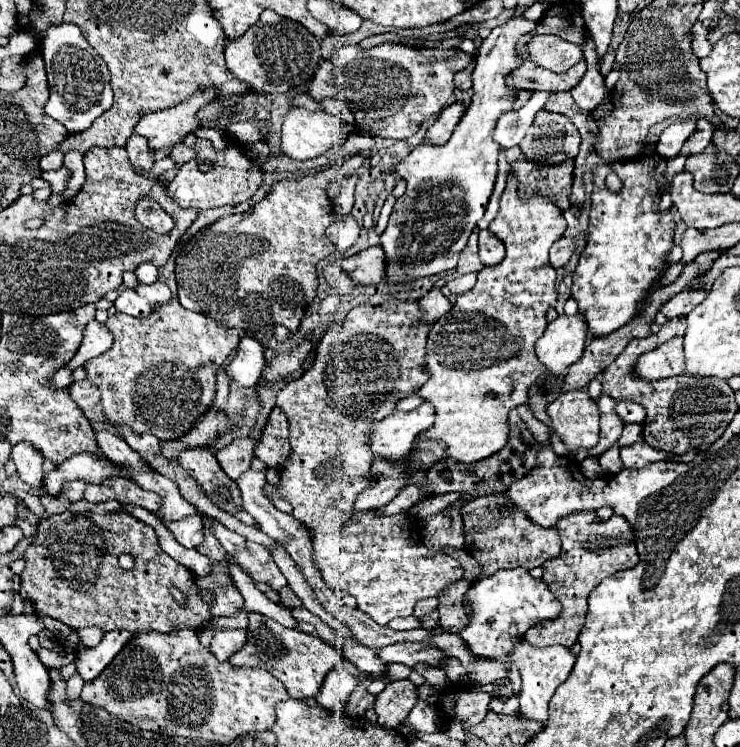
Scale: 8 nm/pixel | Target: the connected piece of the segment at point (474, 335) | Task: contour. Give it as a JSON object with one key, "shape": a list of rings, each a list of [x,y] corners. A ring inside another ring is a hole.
{"shape":[[[514,174],[508,178],[508,186],[500,198],[500,210],[490,224],[494,232],[506,246],[506,256],[500,264],[484,268],[478,272],[478,282],[472,290],[458,296],[452,310],[438,318],[428,334],[428,356],[426,368],[430,380],[418,390],[418,396],[432,402],[436,408],[436,422],[432,428],[422,432],[422,440],[442,440],[448,444],[448,458],[470,464],[492,456],[502,450],[508,440],[508,414],[512,408],[528,404],[528,390],[546,368],[536,358],[534,342],[542,336],[548,326],[546,314],[556,306],[558,294],[554,290],[556,270],[548,264],[550,246],[562,238],[566,230],[566,220],[562,212],[546,196],[534,196],[528,202],[520,200]]]}

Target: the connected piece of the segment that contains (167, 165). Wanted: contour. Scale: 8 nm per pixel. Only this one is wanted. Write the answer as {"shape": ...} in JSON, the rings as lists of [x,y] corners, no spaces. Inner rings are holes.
{"shape":[[[160,158],[160,160],[156,160],[154,162],[154,168],[150,170],[150,172],[142,172],[142,170],[138,170],[138,174],[140,176],[144,176],[144,178],[158,178],[162,172],[166,172],[166,170],[170,170],[170,168],[174,168],[176,166],[176,162],[170,162],[170,158]]]}

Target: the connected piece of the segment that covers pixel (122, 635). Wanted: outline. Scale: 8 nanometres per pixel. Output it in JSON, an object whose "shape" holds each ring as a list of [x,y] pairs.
{"shape":[[[112,630],[106,632],[104,640],[96,648],[86,648],[84,652],[76,652],[76,662],[78,662],[78,674],[86,680],[92,682],[100,672],[114,660],[114,656],[134,638],[132,632],[128,630]]]}

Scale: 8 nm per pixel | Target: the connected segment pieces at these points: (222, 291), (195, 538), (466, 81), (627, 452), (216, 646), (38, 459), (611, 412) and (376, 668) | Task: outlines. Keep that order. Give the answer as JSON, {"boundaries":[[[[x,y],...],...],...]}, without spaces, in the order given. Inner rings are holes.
{"boundaries":[[[[326,172],[278,182],[274,184],[274,190],[250,212],[222,216],[182,244],[176,256],[180,304],[188,310],[212,316],[228,328],[242,328],[248,336],[260,342],[272,338],[276,324],[284,324],[290,332],[296,332],[304,310],[316,298],[316,264],[326,254],[336,250],[334,242],[330,242],[326,234],[328,226],[336,220],[336,210],[326,194],[328,184]]],[[[160,510],[154,512],[154,516],[172,532],[172,536],[178,540],[178,544],[182,544],[184,548],[196,548],[198,544],[202,544],[202,518],[198,514],[194,516],[186,516],[182,520],[164,520]]],[[[470,64],[468,68],[464,68],[462,72],[458,72],[458,74],[454,76],[454,82],[456,82],[456,86],[458,86],[460,90],[468,90],[468,88],[472,86],[472,80],[470,80],[472,68],[474,68],[474,64]]],[[[644,440],[632,444],[632,446],[624,446],[620,448],[620,460],[624,464],[624,468],[642,468],[650,462],[658,462],[658,460],[666,460],[668,456],[672,456],[670,452],[662,452],[656,448],[650,448]]],[[[218,630],[210,644],[210,650],[220,662],[228,662],[230,656],[238,652],[244,644],[246,644],[246,630],[226,630],[226,632]]],[[[16,444],[12,448],[10,458],[16,464],[18,476],[26,484],[30,484],[32,488],[40,488],[40,482],[42,482],[42,476],[44,476],[44,472],[42,472],[44,456],[38,454],[38,448],[34,448],[34,444]]],[[[600,396],[598,400],[598,406],[600,406],[600,442],[591,449],[580,448],[569,454],[570,458],[580,463],[586,456],[602,456],[610,446],[618,444],[618,438],[622,434],[622,428],[624,428],[624,422],[620,420],[620,416],[616,414],[614,406],[616,406],[616,400],[612,400],[610,396]]],[[[344,638],[344,652],[342,652],[354,666],[358,666],[362,672],[374,678],[382,678],[382,672],[386,672],[386,662],[378,660],[376,652],[372,648],[366,648],[358,644],[354,638]]]]}

